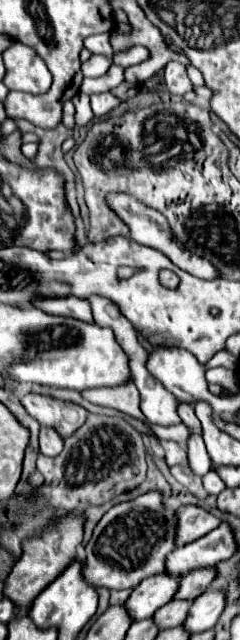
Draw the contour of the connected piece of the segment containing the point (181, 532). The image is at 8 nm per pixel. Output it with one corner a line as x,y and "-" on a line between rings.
183,505
177,509
177,547
193,543
195,539
213,531
221,521
195,505

